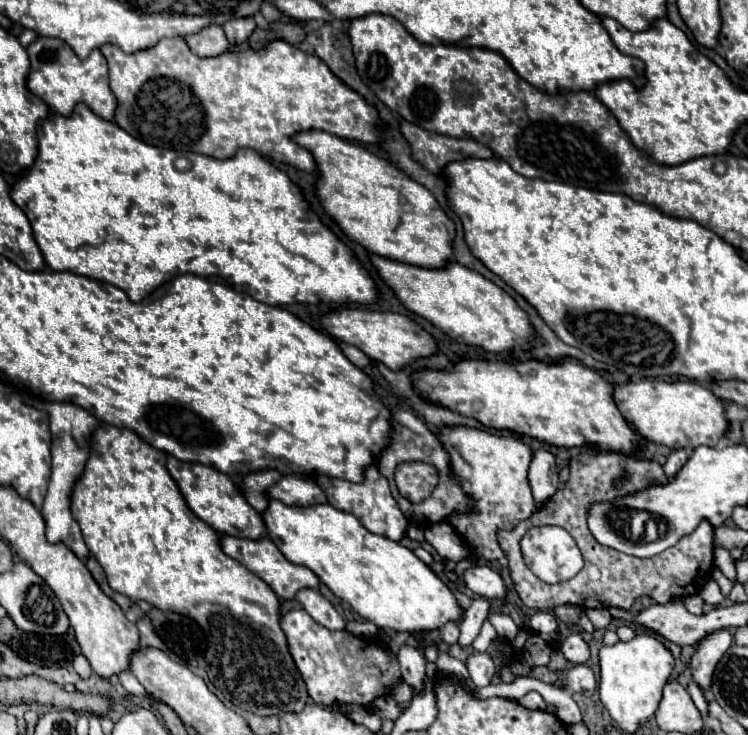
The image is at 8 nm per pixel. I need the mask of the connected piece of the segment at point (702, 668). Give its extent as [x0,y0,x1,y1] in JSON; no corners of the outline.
[690,628,732,686]

